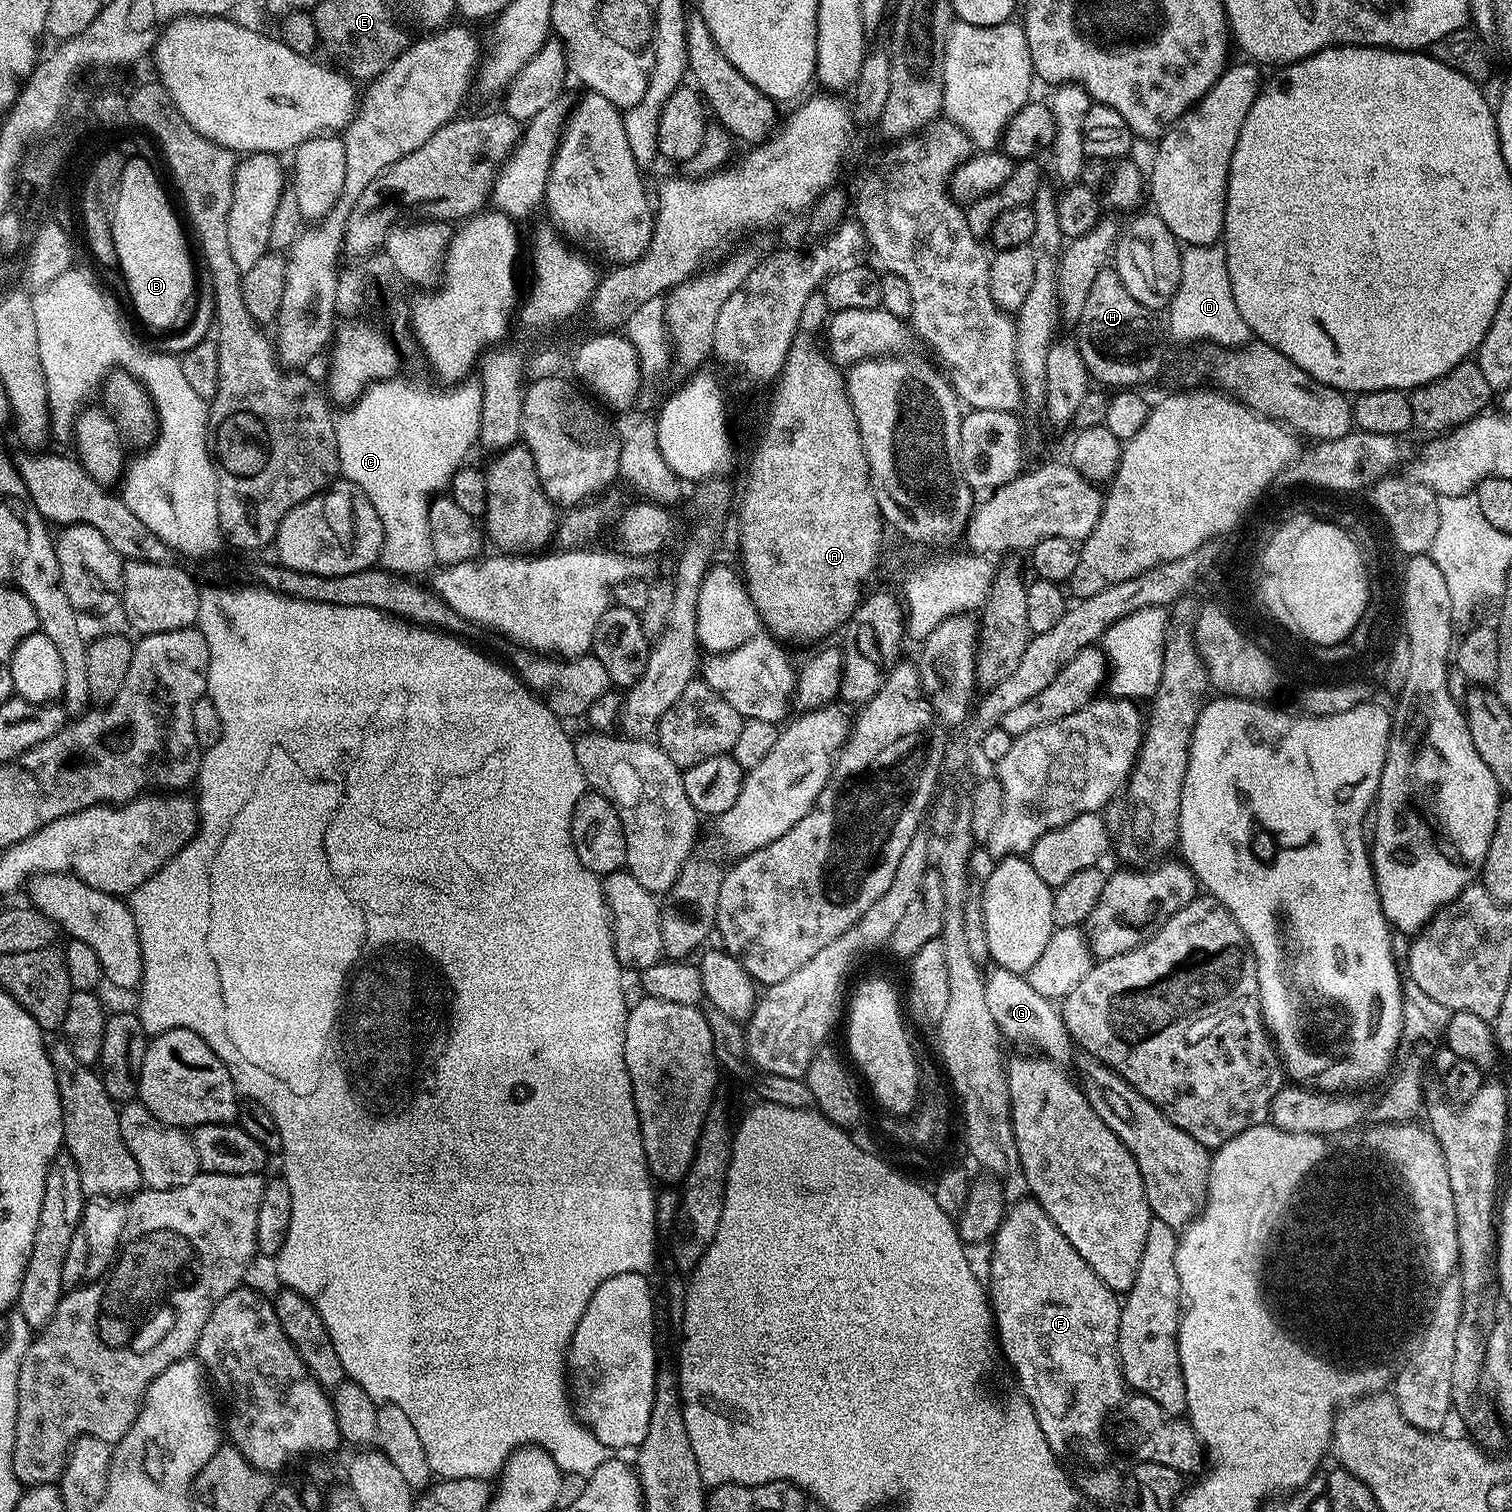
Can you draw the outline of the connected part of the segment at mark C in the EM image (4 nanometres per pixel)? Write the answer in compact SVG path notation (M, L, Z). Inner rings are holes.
M476 378L440 386L444 388L431 388L428 384L400 379L376 381L357 398L355 404L345 407L341 411L344 413L336 416L336 441L340 476L370 498L370 506L374 506L374 510L378 510L378 518L382 518L385 534L408 532L397 538L392 556L383 557L383 567L389 572L412 578L417 575L415 572L424 572L431 564L437 563L434 546L427 536L430 506L434 497L451 485L453 474L467 461L464 459L472 444L474 448L477 443L482 418L482 386Z

